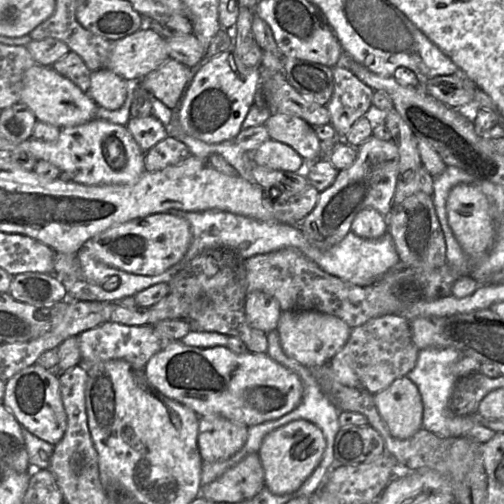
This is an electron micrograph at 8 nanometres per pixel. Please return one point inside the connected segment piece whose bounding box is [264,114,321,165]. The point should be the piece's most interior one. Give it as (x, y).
(293, 131)

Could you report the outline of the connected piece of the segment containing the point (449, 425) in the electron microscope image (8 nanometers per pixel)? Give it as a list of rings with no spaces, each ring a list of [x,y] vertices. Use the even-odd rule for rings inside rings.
[[[428,347],[418,351],[414,368],[406,374],[418,388],[423,403],[422,429],[429,430],[440,438],[468,437],[480,443],[489,441],[497,432],[482,425],[473,414],[457,416],[449,409],[449,400],[457,380],[450,373],[450,365],[463,356],[454,348]]]

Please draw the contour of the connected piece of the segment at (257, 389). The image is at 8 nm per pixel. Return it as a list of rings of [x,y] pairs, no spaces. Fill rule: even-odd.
[[[172,340],[146,363],[148,382],[166,397],[184,404],[199,417],[223,416],[247,427],[275,420],[298,406],[303,385],[299,376],[266,353],[235,354],[225,346],[199,348]]]

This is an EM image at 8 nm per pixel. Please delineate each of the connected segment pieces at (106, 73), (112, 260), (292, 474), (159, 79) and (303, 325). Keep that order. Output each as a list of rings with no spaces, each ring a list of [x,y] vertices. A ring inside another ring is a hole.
[[[103,68],[91,72],[87,94],[98,106],[111,111],[118,110],[126,100],[129,85],[111,70]]]
[[[156,213],[113,226],[90,238],[83,247],[99,261],[128,273],[155,276],[178,263],[192,241],[191,226],[184,218]]]
[[[294,420],[269,432],[258,452],[265,486],[277,495],[295,493],[321,462],[325,447],[321,429],[308,420]]]
[[[172,58],[140,80],[151,95],[172,111],[179,106],[190,81],[191,69]]]
[[[282,311],[275,329],[283,352],[308,368],[328,363],[347,343],[352,328],[342,319],[318,311]]]

